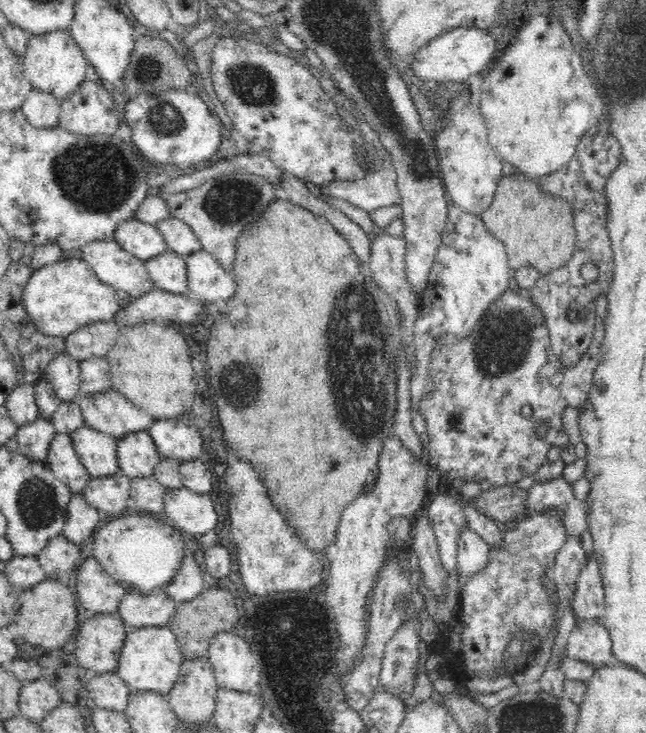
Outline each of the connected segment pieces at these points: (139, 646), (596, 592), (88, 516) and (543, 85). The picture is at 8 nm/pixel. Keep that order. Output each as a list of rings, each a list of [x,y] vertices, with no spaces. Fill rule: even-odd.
[[[168,624],[161,627],[133,628],[126,635],[114,672],[120,675],[132,692],[154,691],[166,696],[180,676],[183,660],[176,635]]]
[[[589,558],[576,580],[572,607],[575,620],[598,620],[605,610],[605,591],[598,561]]]
[[[74,493],[68,503],[68,516],[63,528],[64,536],[77,545],[82,544],[92,536],[96,524],[103,515],[90,506],[83,493]]]
[[[552,13],[535,14],[531,19],[526,19],[526,22],[521,28],[513,34],[513,38],[504,51],[504,55],[498,56],[494,62],[494,66],[492,66],[488,75],[483,78],[483,83],[481,84],[480,110],[485,125],[488,127],[487,137],[489,143],[494,147],[494,151],[497,152],[501,160],[505,160],[512,164],[512,166],[516,166],[517,170],[528,178],[536,176],[537,179],[556,172],[559,168],[562,168],[562,166],[567,166],[568,162],[570,162],[574,154],[576,154],[580,138],[582,138],[584,134],[587,134],[590,128],[594,128],[596,124],[600,124],[600,120],[606,114],[606,107],[606,98],[601,94],[600,86],[597,82],[594,82],[594,78],[591,78],[584,69],[582,57],[575,52],[569,34],[561,25],[559,18]]]

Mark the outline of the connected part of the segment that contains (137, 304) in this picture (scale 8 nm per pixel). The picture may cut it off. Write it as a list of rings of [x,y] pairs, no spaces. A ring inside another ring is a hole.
[[[153,289],[148,294],[134,299],[128,306],[122,307],[114,320],[121,328],[158,320],[171,321],[173,324],[190,324],[196,321],[202,310],[203,304],[190,300],[187,295]],[[118,315],[122,318],[118,319]]]

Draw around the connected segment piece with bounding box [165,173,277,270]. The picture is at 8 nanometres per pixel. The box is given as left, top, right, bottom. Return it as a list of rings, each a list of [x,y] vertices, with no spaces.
[[[235,173],[220,176],[220,180],[206,180],[202,186],[184,192],[174,192],[166,198],[166,204],[172,217],[184,221],[198,237],[202,249],[209,252],[223,267],[228,270],[233,266],[236,254],[236,242],[246,226],[254,224],[262,212],[276,200],[274,185],[263,176],[250,173]]]

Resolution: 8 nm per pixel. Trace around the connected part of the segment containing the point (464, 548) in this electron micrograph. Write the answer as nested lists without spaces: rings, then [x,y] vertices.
[[[462,529],[458,535],[457,566],[459,585],[474,573],[481,571],[488,562],[490,545],[472,529]]]

